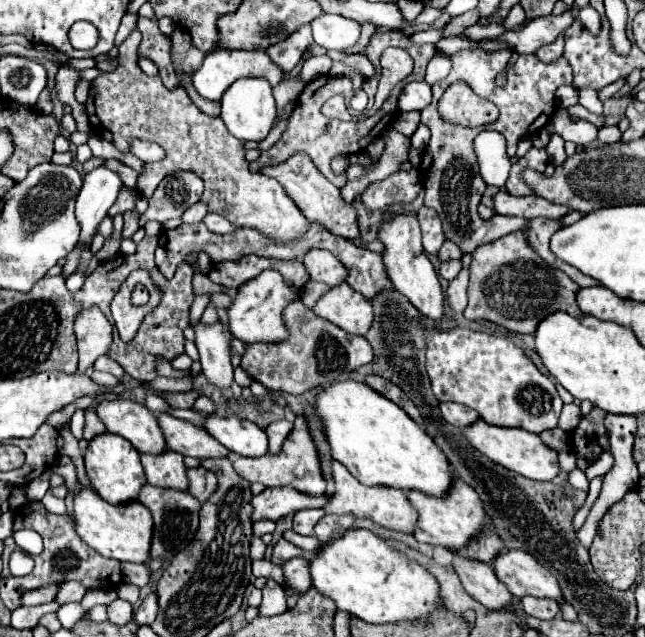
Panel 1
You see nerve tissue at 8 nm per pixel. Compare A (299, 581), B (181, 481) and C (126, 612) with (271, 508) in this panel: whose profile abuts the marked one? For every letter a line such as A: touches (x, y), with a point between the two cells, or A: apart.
A: apart
B: apart
C: apart

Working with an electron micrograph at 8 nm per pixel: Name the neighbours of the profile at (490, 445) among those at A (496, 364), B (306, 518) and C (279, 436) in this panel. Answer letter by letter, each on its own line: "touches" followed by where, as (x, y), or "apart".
A: touches (509, 427)
B: apart
C: apart

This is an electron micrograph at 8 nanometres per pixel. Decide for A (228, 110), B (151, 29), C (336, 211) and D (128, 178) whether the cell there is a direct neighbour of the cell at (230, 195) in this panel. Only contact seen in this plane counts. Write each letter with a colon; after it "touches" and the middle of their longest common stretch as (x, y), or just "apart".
A: touches (229, 130)
B: touches (166, 85)
C: touches (286, 193)
D: touches (136, 181)

